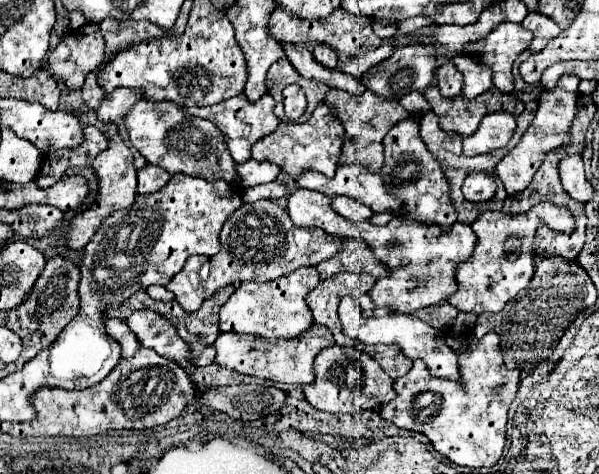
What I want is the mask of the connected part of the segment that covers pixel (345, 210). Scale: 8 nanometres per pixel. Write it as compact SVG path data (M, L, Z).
M348 196L332 198L332 210L350 222L364 222L364 220L370 220L372 216L372 210L366 204L352 200Z

